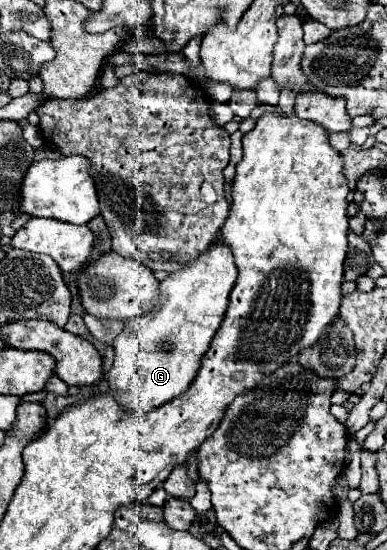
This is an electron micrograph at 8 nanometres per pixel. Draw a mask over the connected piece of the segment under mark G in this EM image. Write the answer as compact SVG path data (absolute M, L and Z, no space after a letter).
M217 241L199 259L161 281L159 305L147 315L129 319L123 333L113 341L115 363L107 373L107 381L123 407L147 413L191 385L201 357L223 321L235 279L237 267L231 251Z

